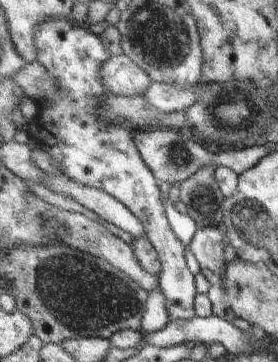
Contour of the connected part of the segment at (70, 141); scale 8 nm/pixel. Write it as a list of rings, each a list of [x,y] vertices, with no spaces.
[[[72,19],[44,21],[36,29],[35,40],[39,51],[37,60],[56,79],[58,89],[48,101],[36,103],[39,109],[29,127],[28,139],[60,163],[66,177],[112,195],[144,223],[147,238],[156,247],[162,263],[160,287],[166,297],[170,321],[194,319],[195,275],[186,265],[184,245],[174,235],[166,219],[158,187],[160,181],[140,155],[139,144],[136,143],[138,129],[130,121],[116,123],[103,113],[104,103],[108,103],[107,99],[112,95],[103,75],[104,63],[112,59],[108,45],[100,34],[91,33],[86,23],[76,23]]]

